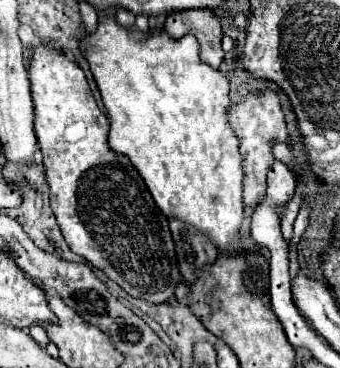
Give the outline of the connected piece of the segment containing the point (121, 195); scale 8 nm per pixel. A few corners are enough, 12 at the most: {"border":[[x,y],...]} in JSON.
{"border":[[32,47],[34,133],[68,247],[174,297],[168,219],[84,71]]}

